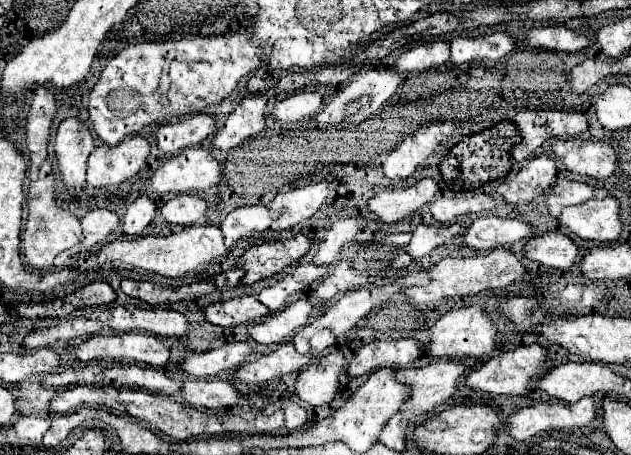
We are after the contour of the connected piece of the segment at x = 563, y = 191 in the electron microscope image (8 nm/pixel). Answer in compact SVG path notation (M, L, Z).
M558 180L554 188L548 192L548 212L552 218L558 218L562 208L572 206L572 204L584 204L590 198L604 198L606 190L604 188L594 188L586 182L574 182L574 180Z

